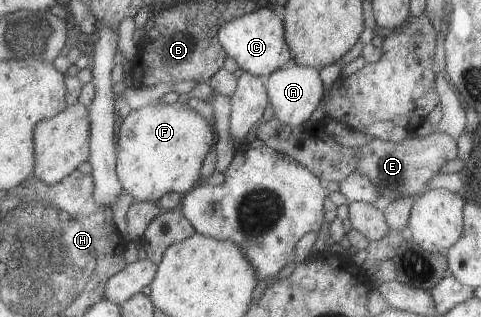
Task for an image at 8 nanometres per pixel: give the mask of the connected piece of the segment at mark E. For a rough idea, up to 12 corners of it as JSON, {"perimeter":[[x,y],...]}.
{"perimeter":[[435,131],[372,138],[355,172],[391,204],[418,197],[458,142]]}

